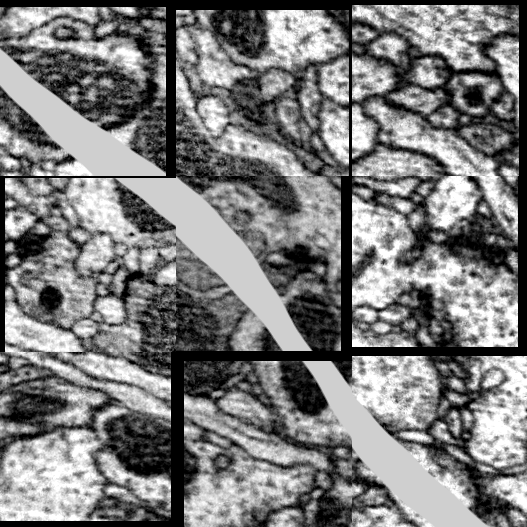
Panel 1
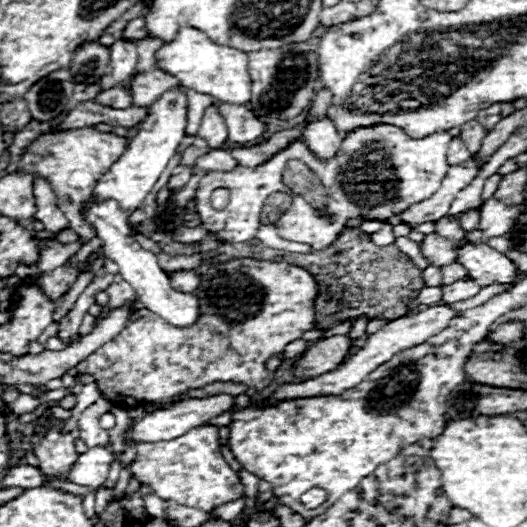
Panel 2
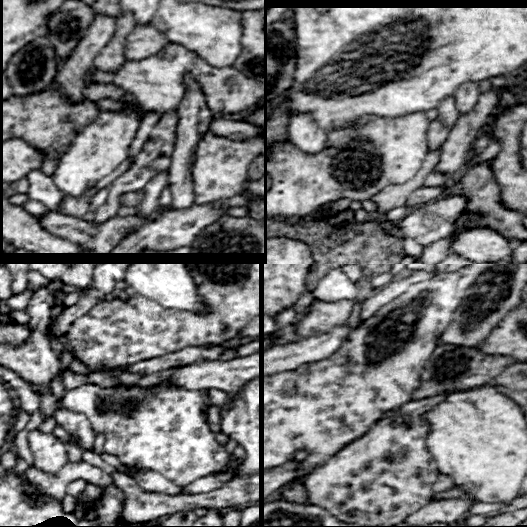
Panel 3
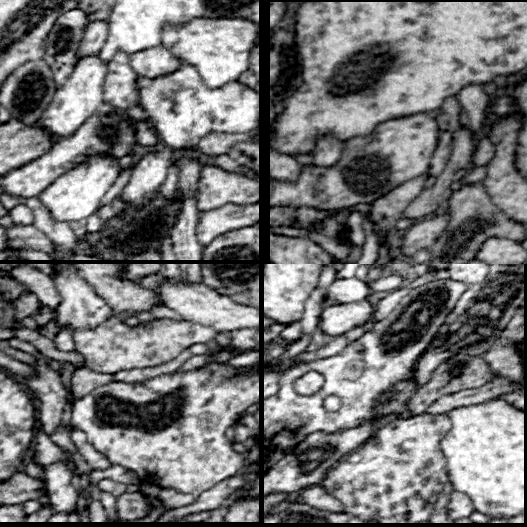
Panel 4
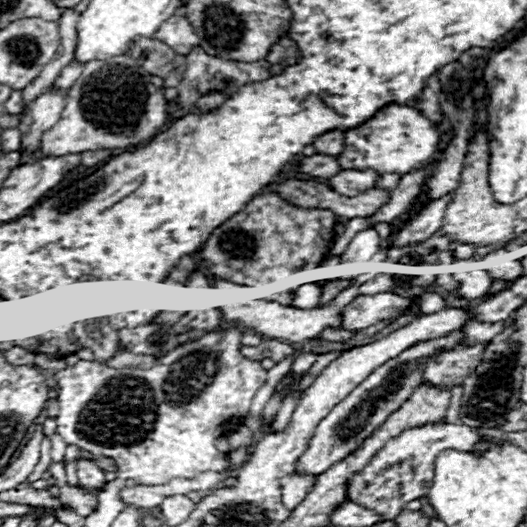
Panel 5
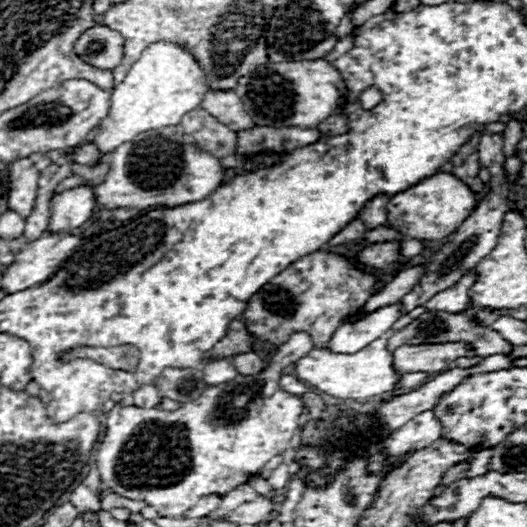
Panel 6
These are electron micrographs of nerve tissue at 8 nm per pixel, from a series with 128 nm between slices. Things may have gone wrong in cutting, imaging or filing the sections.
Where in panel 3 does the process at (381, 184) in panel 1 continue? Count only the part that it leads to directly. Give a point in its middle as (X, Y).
(233, 131)

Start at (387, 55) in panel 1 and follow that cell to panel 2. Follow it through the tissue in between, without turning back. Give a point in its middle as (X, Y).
(123, 62)

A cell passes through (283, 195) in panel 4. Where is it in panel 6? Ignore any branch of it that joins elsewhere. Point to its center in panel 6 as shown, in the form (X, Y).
(433, 210)

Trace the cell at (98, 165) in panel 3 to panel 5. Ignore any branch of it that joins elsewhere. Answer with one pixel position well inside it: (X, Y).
(28, 184)

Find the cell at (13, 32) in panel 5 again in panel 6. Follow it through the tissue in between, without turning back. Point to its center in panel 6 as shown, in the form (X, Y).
(56, 120)

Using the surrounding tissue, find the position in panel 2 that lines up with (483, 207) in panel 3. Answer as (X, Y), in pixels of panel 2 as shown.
(499, 234)

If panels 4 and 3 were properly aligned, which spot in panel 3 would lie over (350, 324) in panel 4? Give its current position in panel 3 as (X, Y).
(344, 319)

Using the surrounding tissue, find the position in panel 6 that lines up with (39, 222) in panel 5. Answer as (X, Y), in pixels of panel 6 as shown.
(78, 284)

